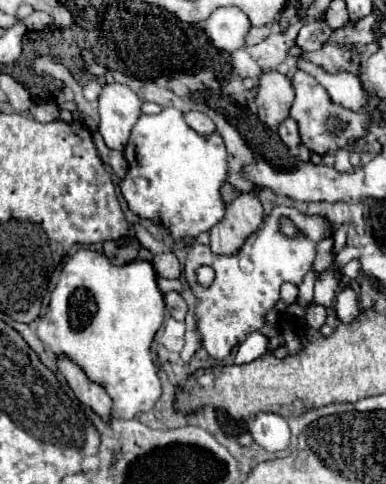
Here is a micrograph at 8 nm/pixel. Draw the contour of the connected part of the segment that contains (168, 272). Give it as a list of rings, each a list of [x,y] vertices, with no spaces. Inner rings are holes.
[[[164,252],[154,256],[154,268],[158,272],[158,276],[164,278],[178,278],[178,272],[181,273],[180,263],[172,252]]]

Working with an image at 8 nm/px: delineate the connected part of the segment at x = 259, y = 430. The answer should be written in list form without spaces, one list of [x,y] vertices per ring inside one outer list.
[[[260,412],[252,416],[246,424],[248,424],[248,432],[252,434],[254,442],[260,444],[264,450],[278,452],[278,450],[284,450],[290,442],[288,422],[280,414]]]

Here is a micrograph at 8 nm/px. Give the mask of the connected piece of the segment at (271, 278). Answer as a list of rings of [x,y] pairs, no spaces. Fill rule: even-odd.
[[[274,206],[266,216],[262,228],[246,238],[242,248],[232,256],[220,256],[210,250],[210,246],[194,244],[188,250],[188,258],[184,264],[186,282],[196,296],[196,332],[202,342],[202,348],[214,360],[226,360],[232,350],[246,340],[248,334],[260,332],[268,338],[268,352],[276,354],[276,358],[286,358],[288,354],[298,354],[302,350],[298,324],[294,318],[280,314],[276,324],[266,322],[266,312],[274,308],[280,300],[280,288],[284,282],[300,286],[304,276],[310,272],[312,262],[316,258],[316,242],[330,238],[334,226],[324,216],[302,214],[296,208]],[[280,216],[292,218],[296,228],[302,232],[298,238],[286,238],[278,230]],[[200,264],[210,264],[216,270],[216,280],[210,288],[202,288],[196,282],[196,268]]]

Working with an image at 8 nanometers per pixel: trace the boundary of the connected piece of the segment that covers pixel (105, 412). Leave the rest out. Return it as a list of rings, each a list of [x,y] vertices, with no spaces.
[[[58,356],[56,360],[58,360],[60,372],[66,376],[66,380],[68,380],[70,388],[74,390],[76,398],[78,398],[82,404],[90,406],[94,412],[98,412],[104,420],[108,420],[108,418],[110,418],[112,400],[108,398],[106,390],[104,390],[100,384],[92,382],[92,380],[84,374],[84,370],[80,370],[80,366],[76,366],[76,362],[72,362],[70,358]]]

